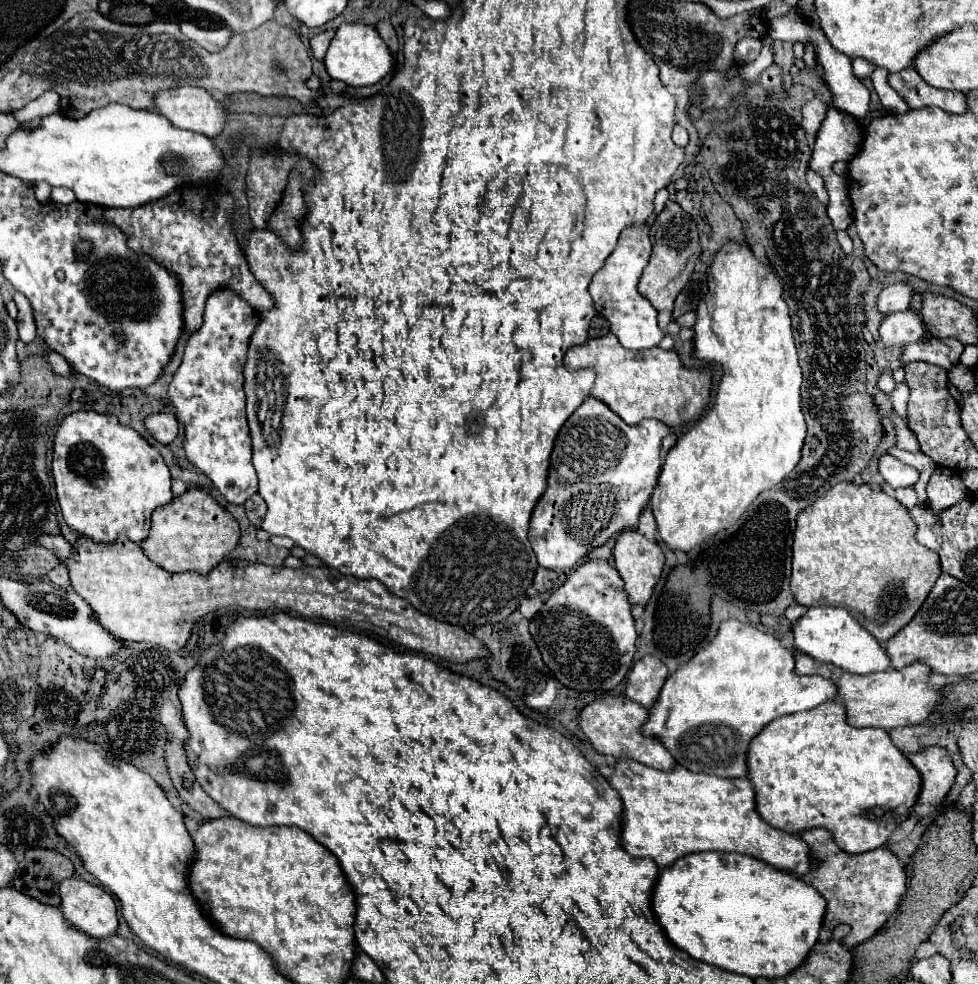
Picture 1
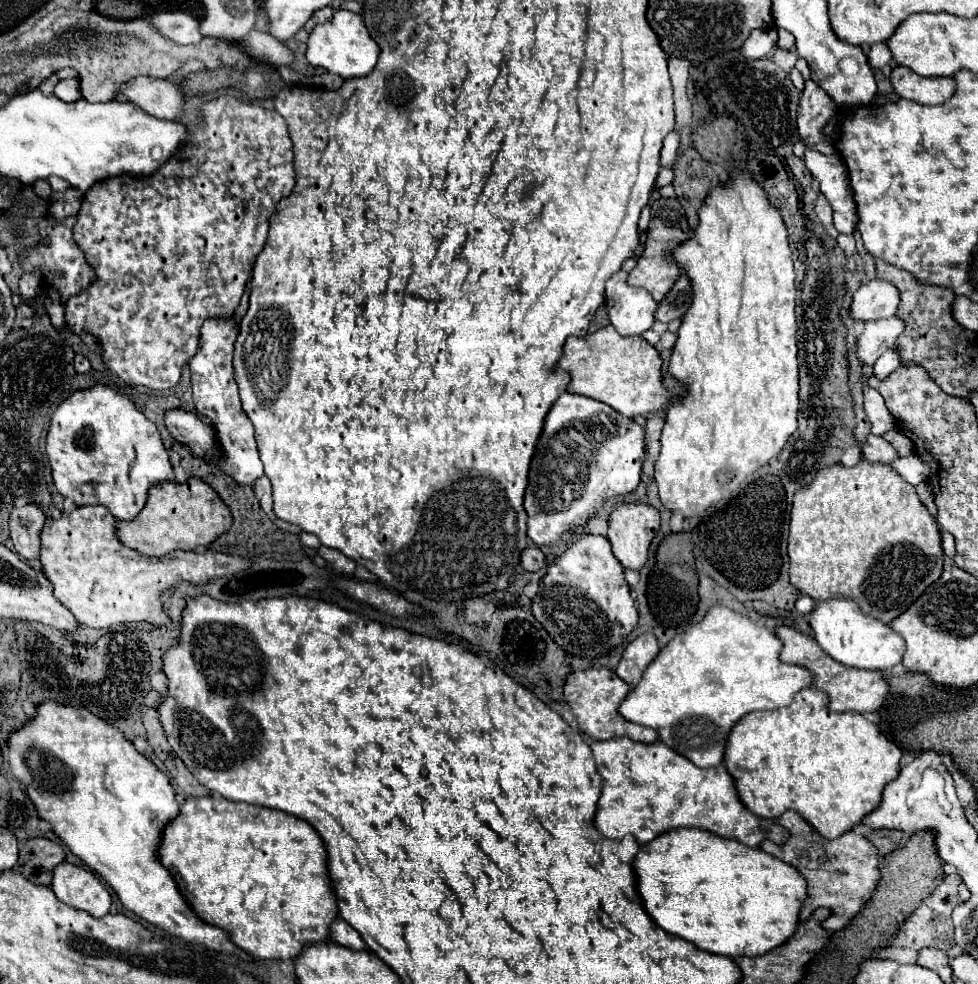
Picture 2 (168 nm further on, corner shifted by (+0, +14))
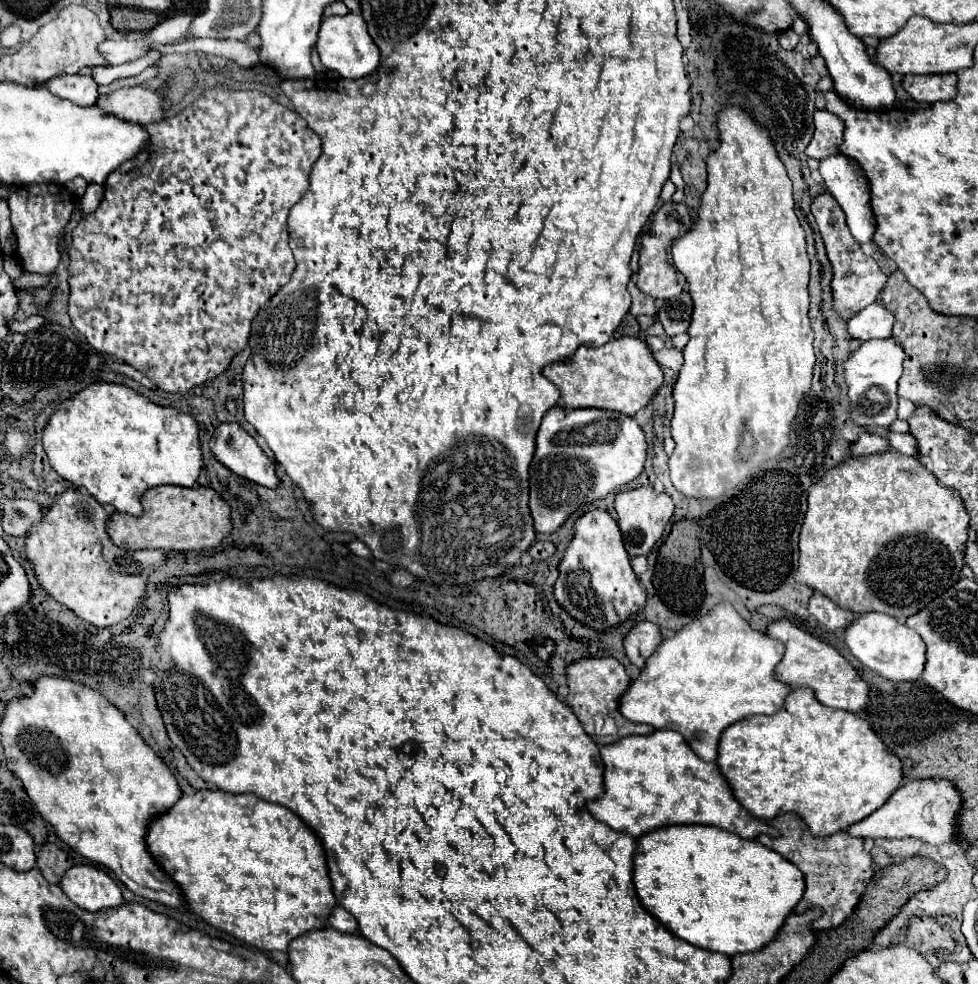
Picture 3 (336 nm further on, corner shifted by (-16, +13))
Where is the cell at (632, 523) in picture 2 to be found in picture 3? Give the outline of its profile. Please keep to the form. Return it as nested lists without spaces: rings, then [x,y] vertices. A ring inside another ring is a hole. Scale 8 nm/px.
[[[638,487],[638,489],[618,493],[614,501],[614,509],[618,513],[618,525],[630,557],[638,557],[638,555],[648,557],[654,545],[658,543],[658,539],[662,537],[668,521],[674,515],[672,499],[666,493],[656,493],[652,487]]]

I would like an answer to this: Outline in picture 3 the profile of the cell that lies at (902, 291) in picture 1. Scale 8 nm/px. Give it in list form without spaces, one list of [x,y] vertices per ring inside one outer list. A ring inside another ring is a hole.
[[[876,301],[864,307],[858,315],[848,321],[848,333],[852,339],[874,339],[874,337],[890,337],[892,335],[894,317],[884,309],[882,301]]]

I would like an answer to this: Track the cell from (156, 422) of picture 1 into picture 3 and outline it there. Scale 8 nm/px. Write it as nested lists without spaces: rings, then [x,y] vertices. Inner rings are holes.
[[[218,423],[210,439],[210,451],[218,463],[244,479],[270,489],[280,481],[274,463],[238,423]]]

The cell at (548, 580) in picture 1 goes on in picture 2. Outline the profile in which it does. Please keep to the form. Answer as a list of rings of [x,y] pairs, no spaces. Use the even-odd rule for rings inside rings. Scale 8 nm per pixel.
[[[528,546],[522,550],[520,556],[520,566],[528,572],[536,572],[544,566],[544,552],[538,546]]]

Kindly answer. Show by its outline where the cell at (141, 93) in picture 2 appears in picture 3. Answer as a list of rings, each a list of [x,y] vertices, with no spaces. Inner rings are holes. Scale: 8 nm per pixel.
[[[144,85],[118,89],[110,95],[100,95],[96,105],[120,119],[134,121],[140,125],[156,123],[164,119],[164,97]]]

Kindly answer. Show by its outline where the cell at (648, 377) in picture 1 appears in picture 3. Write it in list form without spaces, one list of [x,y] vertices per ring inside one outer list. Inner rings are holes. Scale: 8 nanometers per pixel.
[[[626,335],[612,339],[602,347],[580,347],[570,361],[566,359],[562,363],[548,365],[544,375],[560,389],[560,407],[612,409],[628,417],[634,417],[642,407],[646,407],[664,381],[664,373],[648,343],[642,337]]]

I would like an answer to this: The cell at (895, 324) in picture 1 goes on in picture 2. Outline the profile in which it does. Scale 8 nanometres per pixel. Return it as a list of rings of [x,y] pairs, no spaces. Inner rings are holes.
[[[896,316],[888,320],[872,320],[864,324],[864,332],[856,340],[856,358],[862,366],[872,366],[886,350],[890,350],[896,338],[904,332],[904,322]]]

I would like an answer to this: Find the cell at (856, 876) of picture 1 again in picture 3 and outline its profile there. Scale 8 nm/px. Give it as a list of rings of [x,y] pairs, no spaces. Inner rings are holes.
[[[780,815],[780,817],[774,817],[770,825],[780,833],[780,837],[774,839],[772,849],[778,851],[784,859],[798,865],[798,869],[806,877],[806,893],[802,901],[794,907],[794,913],[802,915],[812,905],[818,905],[824,909],[824,915],[812,923],[816,931],[832,929],[840,925],[840,921],[844,921],[844,917],[848,917],[848,913],[856,909],[856,901],[860,901],[860,893],[864,893],[864,889],[868,887],[868,881],[872,881],[872,877],[876,875],[874,859],[870,851],[864,849],[864,839],[852,837],[846,831],[836,833],[832,837],[814,837],[808,825],[804,823],[804,819],[798,815],[796,815],[796,823],[794,819],[790,819],[790,815]]]

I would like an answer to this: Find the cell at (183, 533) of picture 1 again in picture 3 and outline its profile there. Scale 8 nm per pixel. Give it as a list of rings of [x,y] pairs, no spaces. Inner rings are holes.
[[[160,485],[144,493],[144,513],[140,517],[114,513],[108,523],[108,535],[120,549],[166,549],[166,551],[194,551],[214,549],[232,531],[230,505],[210,487],[174,487]]]

